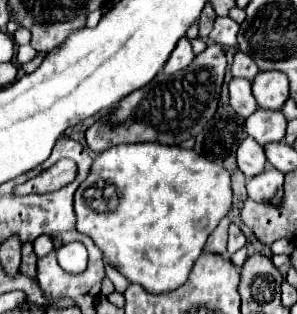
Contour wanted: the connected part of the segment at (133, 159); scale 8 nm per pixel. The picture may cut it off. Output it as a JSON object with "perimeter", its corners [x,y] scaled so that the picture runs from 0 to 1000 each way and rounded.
{"perimeter":[[[525,455],[391,462],[343,481],[316,506],[303,557],[249,615],[256,736],[296,748],[364,838],[391,850],[438,901],[478,908],[498,933],[559,933],[626,901],[700,748],[768,678],[774,646],[774,551],[734,519],[613,468]]]}

